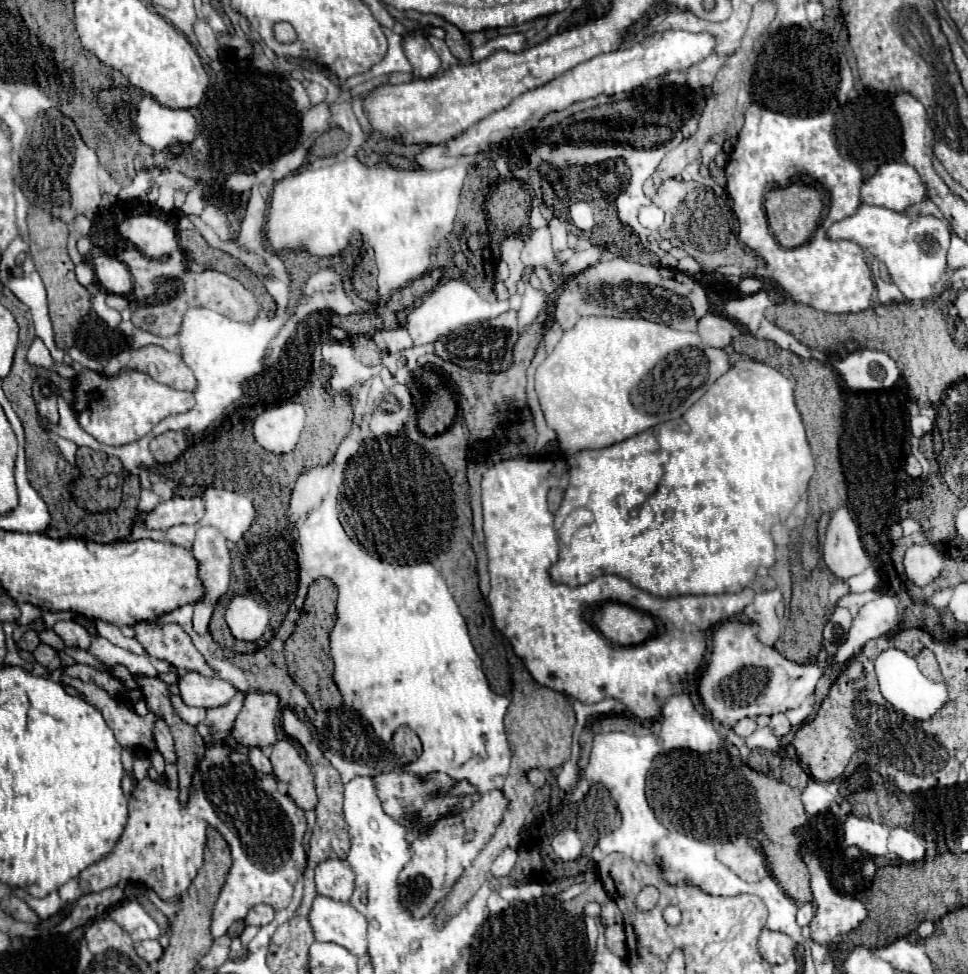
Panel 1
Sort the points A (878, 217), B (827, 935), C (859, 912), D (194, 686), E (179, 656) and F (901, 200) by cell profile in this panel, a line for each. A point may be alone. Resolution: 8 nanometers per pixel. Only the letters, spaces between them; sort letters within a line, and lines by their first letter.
A
B C
D
E
F

